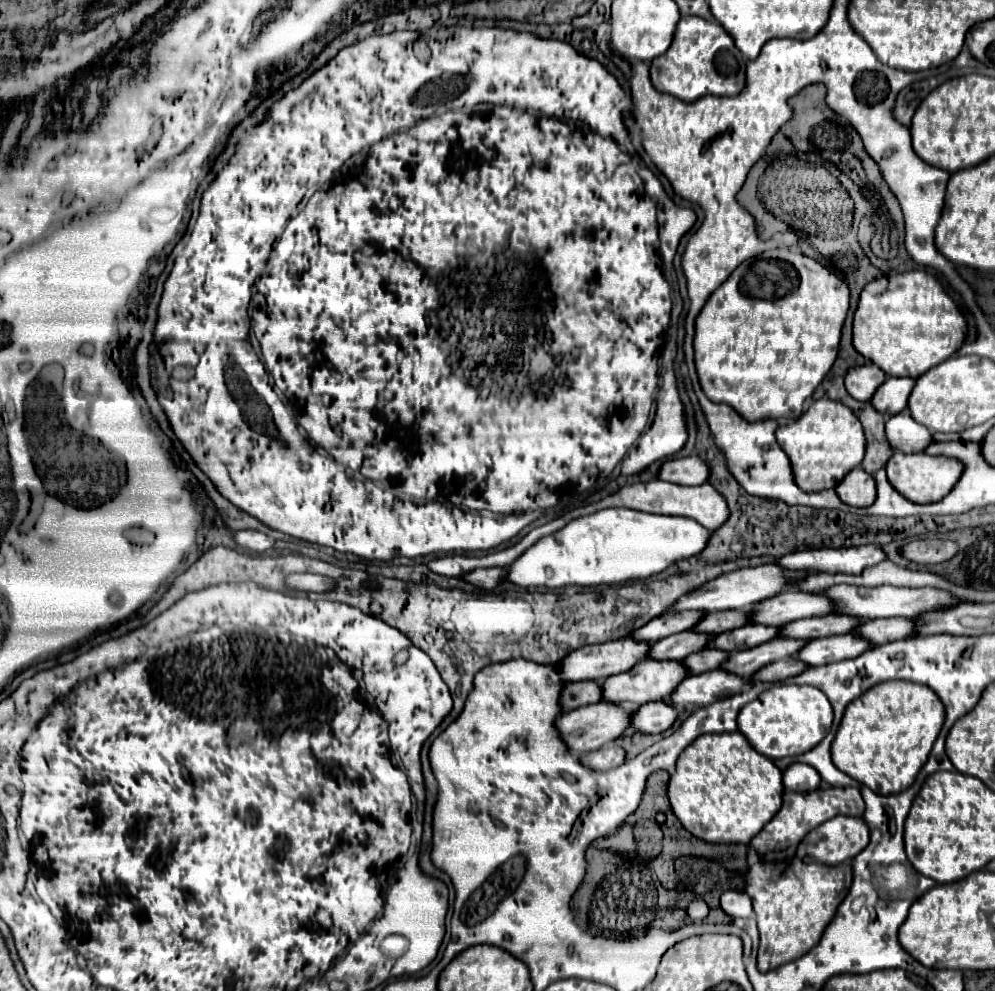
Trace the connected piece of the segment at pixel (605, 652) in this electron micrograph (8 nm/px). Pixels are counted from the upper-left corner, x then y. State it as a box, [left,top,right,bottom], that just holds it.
[561,637,649,681]

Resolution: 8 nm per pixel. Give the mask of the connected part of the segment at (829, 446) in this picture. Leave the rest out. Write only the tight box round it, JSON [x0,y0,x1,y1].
[775,397,865,491]

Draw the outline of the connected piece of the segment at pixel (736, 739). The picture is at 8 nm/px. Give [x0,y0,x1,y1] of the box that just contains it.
[669,731,783,843]

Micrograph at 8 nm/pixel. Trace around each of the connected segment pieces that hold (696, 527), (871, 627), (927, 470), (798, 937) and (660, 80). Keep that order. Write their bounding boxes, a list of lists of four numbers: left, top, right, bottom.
[[507,509,711,587],[855,617,917,645],[887,453,963,503],[747,856,851,971],[651,17,747,103]]

